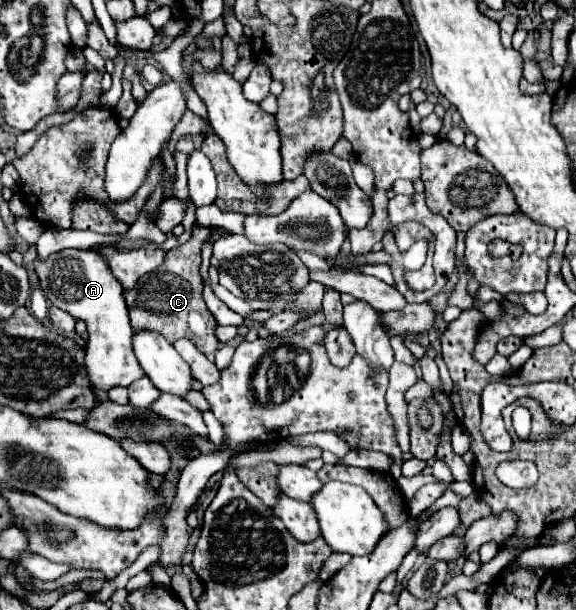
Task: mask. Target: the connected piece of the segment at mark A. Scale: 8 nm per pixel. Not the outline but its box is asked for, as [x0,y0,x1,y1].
[36,249,144,391]

